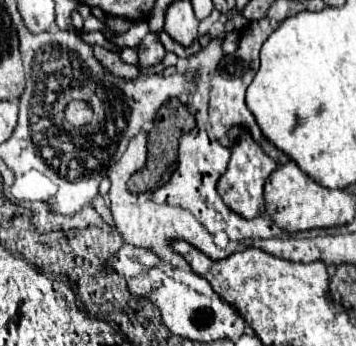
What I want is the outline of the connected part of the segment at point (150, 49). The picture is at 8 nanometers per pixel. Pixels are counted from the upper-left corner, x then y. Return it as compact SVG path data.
M149 33L143 43L137 47L139 53L139 65L141 67L151 67L151 65L159 65L165 57L165 47L159 43L157 33Z

